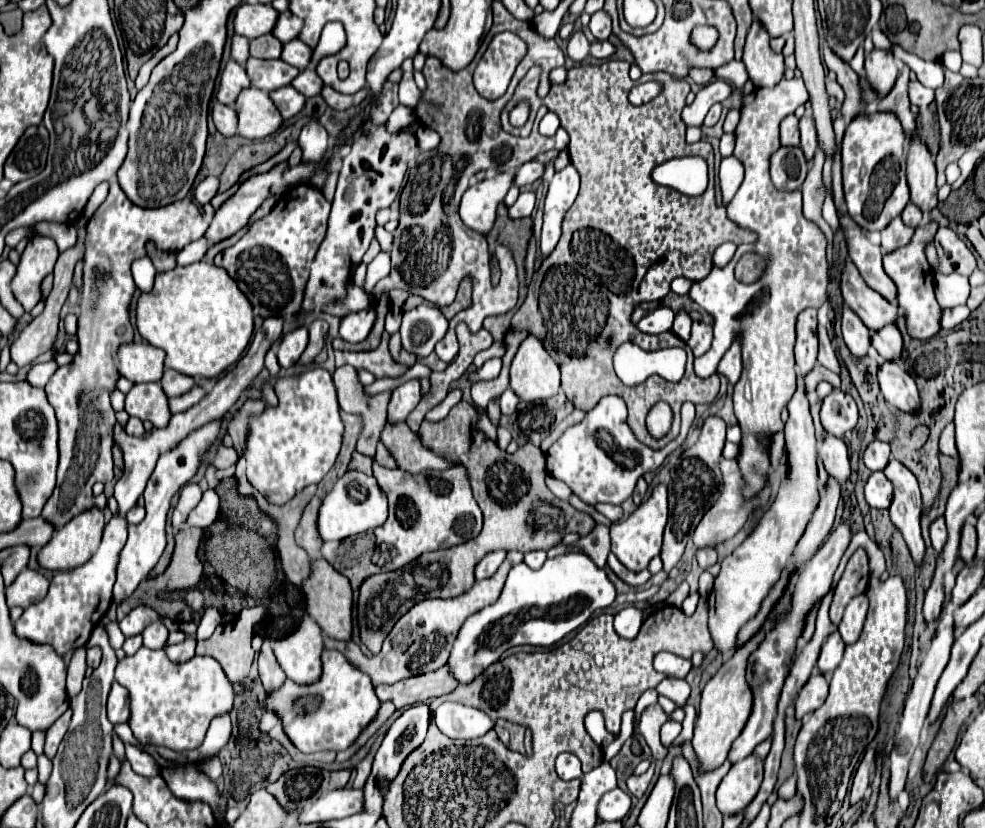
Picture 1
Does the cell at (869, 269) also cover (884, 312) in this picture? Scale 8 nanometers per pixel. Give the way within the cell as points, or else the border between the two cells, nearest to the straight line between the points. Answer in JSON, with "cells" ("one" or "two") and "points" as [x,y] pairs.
{"cells":"two","points":[[849,259],[855,264],[860,276],[862,276],[864,282],[872,290],[875,290],[888,302],[897,304]]}

